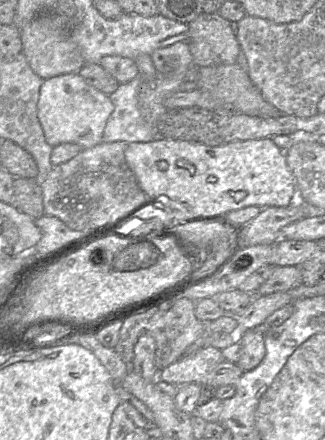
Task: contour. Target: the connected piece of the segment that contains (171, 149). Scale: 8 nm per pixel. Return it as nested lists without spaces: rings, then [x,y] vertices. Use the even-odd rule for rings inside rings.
[[[156,138],[150,142],[129,143],[125,159],[139,186],[152,199],[182,211],[191,218],[198,215],[228,213],[249,206],[259,208],[286,207],[297,200],[296,178],[289,169],[285,152],[272,138],[233,141],[219,146],[191,143],[183,140]]]

